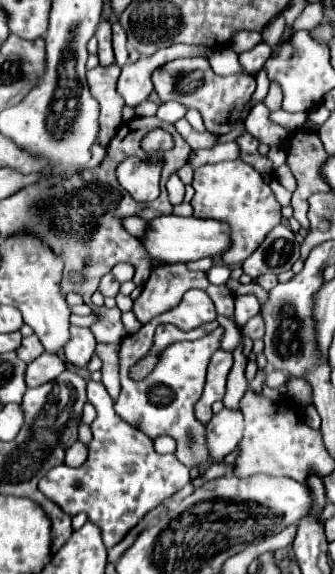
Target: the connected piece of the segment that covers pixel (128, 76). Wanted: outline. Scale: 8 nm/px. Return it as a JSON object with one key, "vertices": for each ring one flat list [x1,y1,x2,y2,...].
{"vertices":[[170,45,158,49,150,57,140,57,136,63,126,63,118,79,118,93,124,97,126,105,138,107,154,91,150,79,154,69,178,57,194,57,194,55,210,55,210,49,202,45]]}

